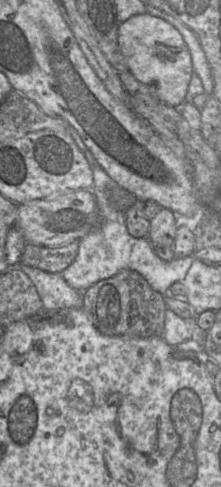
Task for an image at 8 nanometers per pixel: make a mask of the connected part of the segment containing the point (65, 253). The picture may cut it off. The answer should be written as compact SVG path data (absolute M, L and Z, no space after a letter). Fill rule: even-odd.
M73 241L59 247L50 248L26 244L20 259L20 265L34 267L49 273L61 274L75 260L79 241Z

